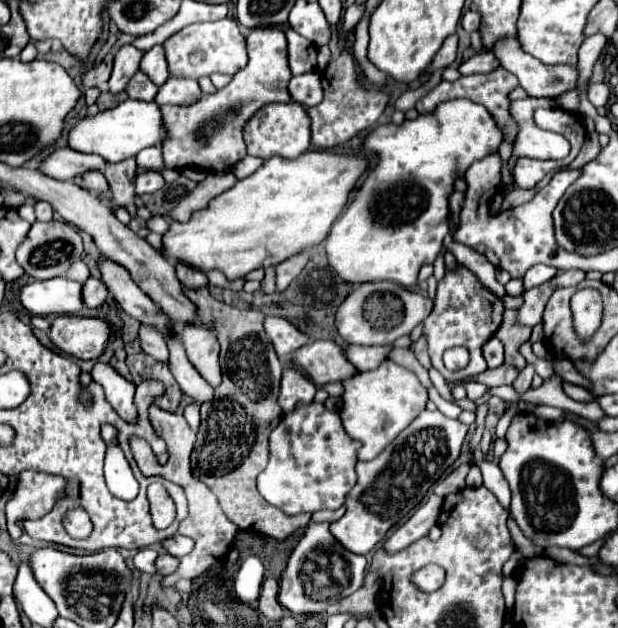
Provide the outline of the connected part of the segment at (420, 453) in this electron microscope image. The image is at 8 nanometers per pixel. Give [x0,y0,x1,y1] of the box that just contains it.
[330,410,466,554]

